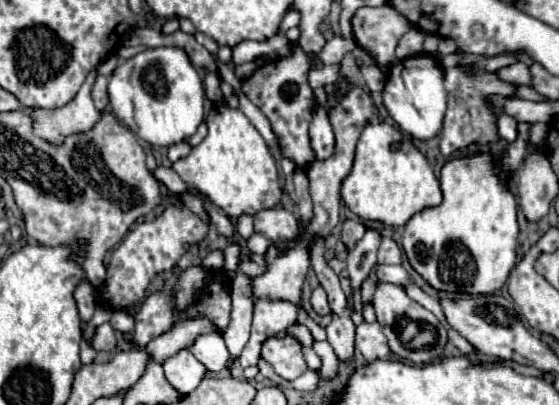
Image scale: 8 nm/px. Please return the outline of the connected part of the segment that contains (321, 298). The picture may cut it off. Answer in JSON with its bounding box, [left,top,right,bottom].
[311,286,329,316]

